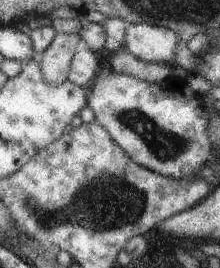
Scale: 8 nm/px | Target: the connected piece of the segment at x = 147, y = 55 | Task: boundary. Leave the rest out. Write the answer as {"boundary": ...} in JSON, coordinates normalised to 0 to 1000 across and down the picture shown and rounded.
{"boundary":[[[591,86],[568,119],[564,175],[655,231],[764,231],[795,243],[791,190],[809,153],[809,131],[768,104]]]}

